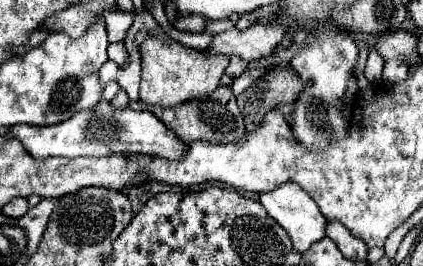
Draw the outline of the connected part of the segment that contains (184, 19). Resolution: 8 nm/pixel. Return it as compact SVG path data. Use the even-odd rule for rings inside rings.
M178 16L174 26L182 32L190 32L190 34L198 32L200 34L206 30L206 20L202 20L202 16Z

